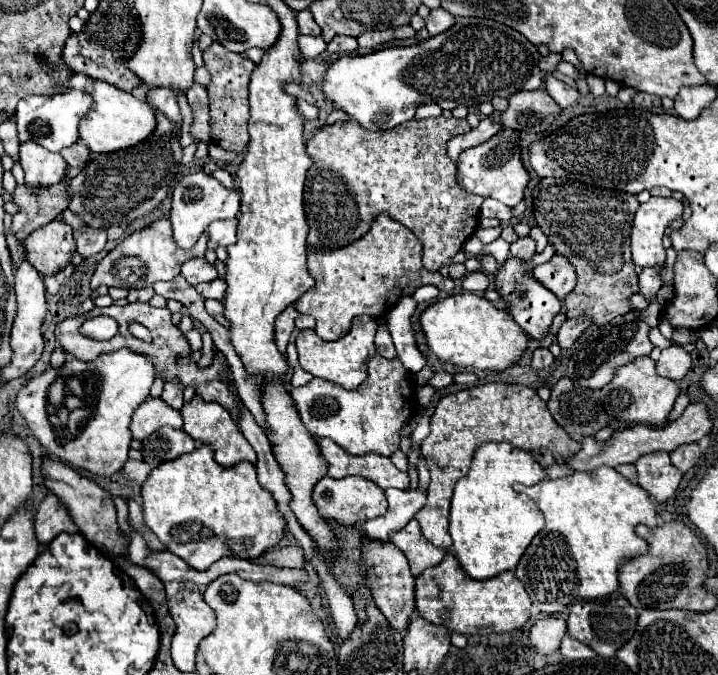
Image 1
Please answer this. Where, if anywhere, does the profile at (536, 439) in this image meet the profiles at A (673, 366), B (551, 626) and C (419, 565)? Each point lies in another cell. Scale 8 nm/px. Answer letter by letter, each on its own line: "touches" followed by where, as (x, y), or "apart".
A: apart
B: apart
C: touches (427, 539)

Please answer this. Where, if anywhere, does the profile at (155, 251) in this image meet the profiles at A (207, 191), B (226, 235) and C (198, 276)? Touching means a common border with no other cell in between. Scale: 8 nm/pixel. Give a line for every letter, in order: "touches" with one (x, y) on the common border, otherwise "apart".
A: touches (176, 243)
B: touches (207, 239)
C: touches (187, 260)

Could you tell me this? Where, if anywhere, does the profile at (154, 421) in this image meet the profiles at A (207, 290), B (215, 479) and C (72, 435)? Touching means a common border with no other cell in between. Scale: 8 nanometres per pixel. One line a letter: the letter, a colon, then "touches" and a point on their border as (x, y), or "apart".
A: apart
B: apart
C: touches (132, 417)

